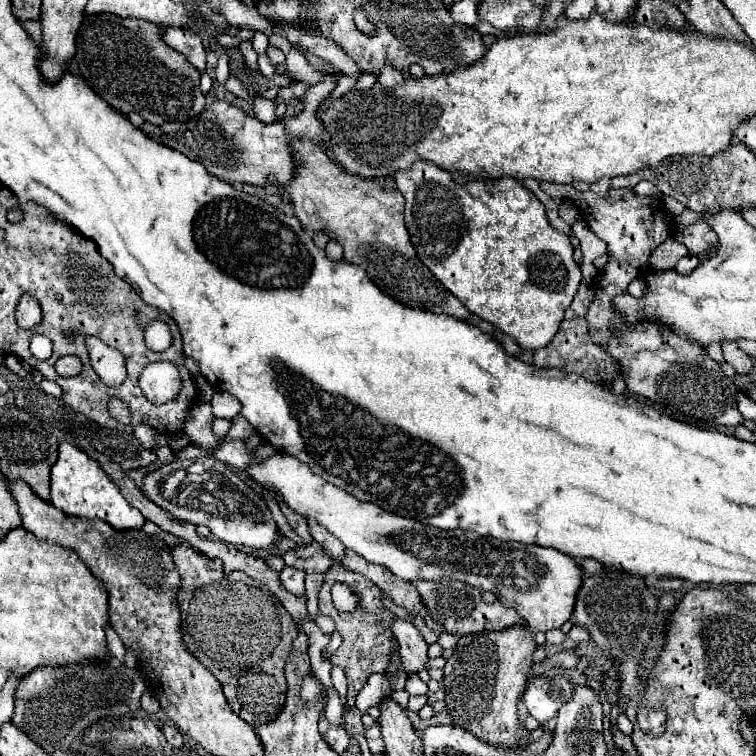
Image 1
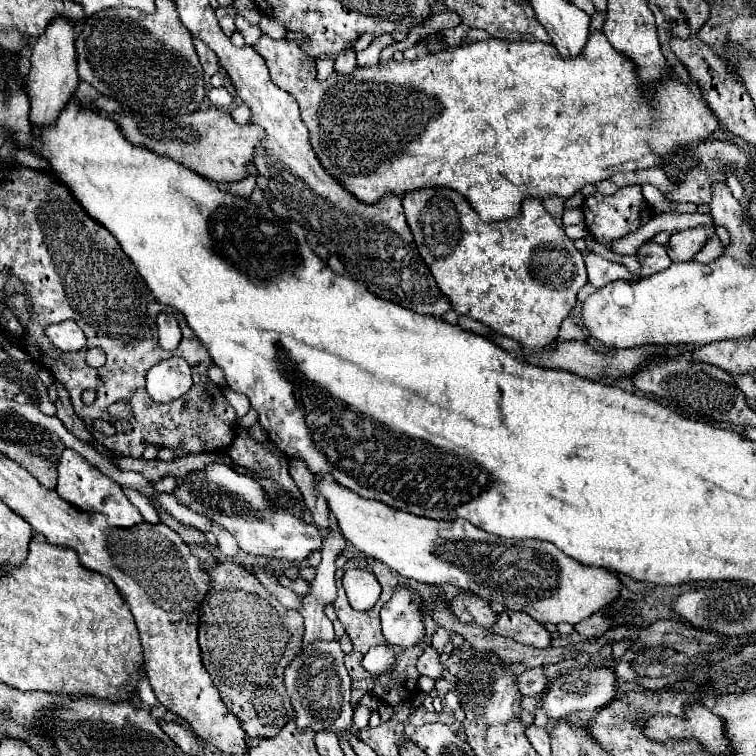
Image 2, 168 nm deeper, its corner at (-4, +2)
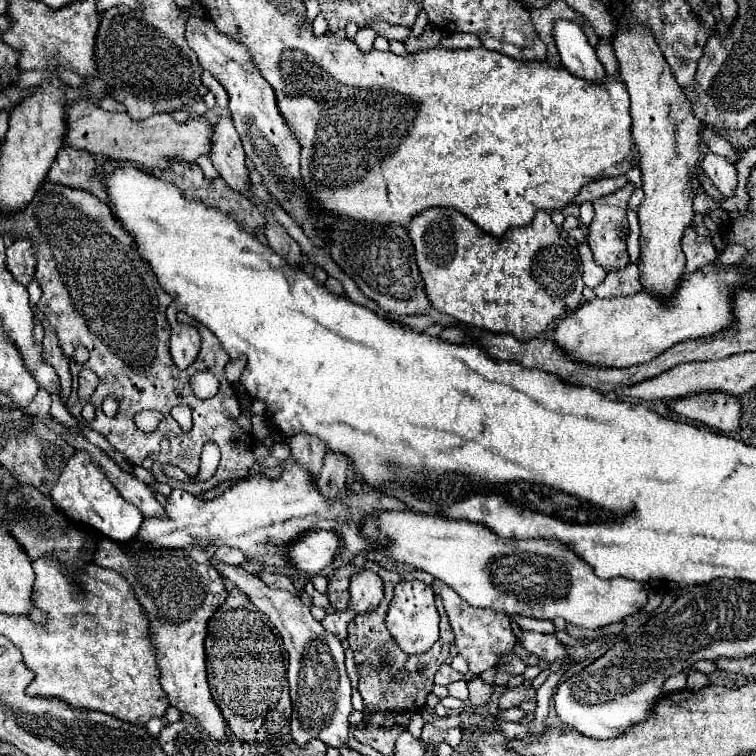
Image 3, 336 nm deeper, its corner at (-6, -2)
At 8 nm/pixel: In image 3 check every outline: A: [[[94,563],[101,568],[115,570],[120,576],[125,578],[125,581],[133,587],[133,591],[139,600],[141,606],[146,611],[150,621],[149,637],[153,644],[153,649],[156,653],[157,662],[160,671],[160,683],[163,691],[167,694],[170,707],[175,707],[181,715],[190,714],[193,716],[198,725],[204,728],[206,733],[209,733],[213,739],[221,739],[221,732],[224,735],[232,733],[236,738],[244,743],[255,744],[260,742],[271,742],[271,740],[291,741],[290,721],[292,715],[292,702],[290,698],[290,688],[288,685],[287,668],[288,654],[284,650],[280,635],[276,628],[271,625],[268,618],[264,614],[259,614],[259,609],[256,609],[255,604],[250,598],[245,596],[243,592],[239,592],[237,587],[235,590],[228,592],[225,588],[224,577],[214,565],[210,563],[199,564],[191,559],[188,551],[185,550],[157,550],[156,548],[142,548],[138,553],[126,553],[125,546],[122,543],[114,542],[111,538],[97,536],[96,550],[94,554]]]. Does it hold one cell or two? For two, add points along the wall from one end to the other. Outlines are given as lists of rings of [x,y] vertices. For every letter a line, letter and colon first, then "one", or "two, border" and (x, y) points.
A: two, border (228, 592), (224, 601), (208, 619), (203, 644), (208, 688), (229, 732)

